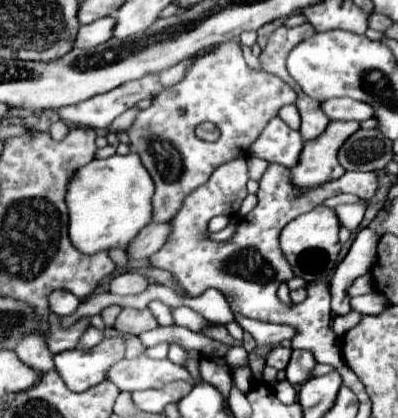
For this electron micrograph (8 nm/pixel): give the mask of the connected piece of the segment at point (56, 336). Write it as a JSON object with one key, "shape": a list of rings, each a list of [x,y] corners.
{"shape":[[[55,314],[49,316],[49,324],[51,324],[51,336],[47,338],[47,346],[51,350],[51,354],[59,354],[59,352],[65,352],[65,350],[73,350],[77,348],[83,332],[91,326],[91,320],[89,318],[81,318],[77,324],[73,324],[69,330],[63,330],[59,326],[59,320]]]}

